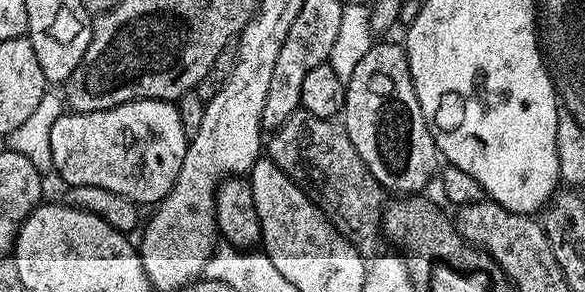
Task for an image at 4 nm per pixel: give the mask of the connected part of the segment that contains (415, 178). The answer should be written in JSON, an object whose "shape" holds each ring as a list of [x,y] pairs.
{"shape":[[[372,44],[371,49],[357,63],[353,75],[346,81],[347,94],[341,114],[341,124],[347,130],[353,147],[357,147],[357,155],[369,167],[373,179],[382,185],[384,190],[391,195],[419,195],[431,181],[435,173],[435,157],[437,150],[435,140],[431,134],[425,115],[421,111],[421,103],[417,99],[417,91],[413,87],[413,79],[409,71],[409,59],[406,48],[399,45]]]}

